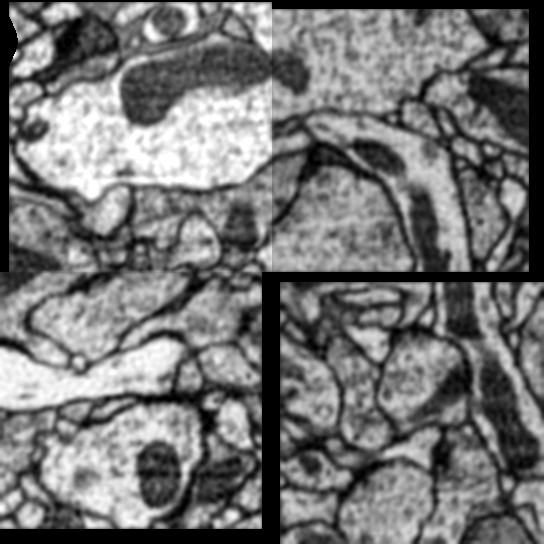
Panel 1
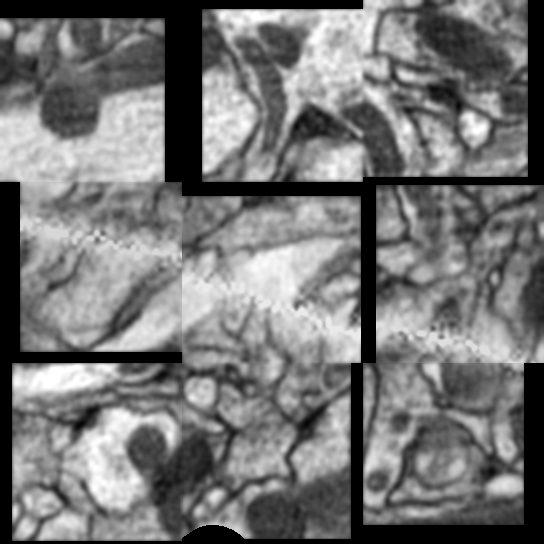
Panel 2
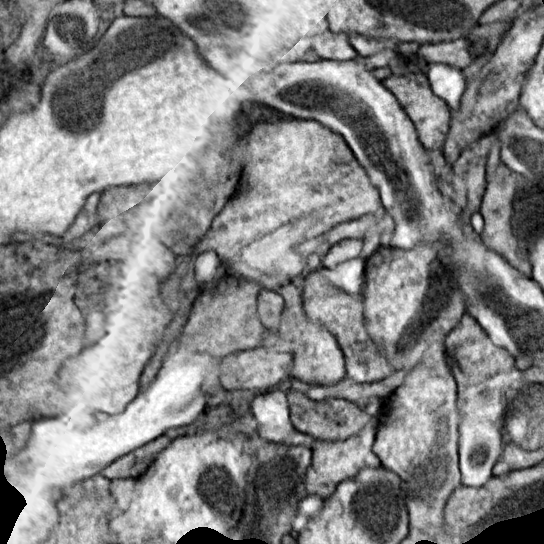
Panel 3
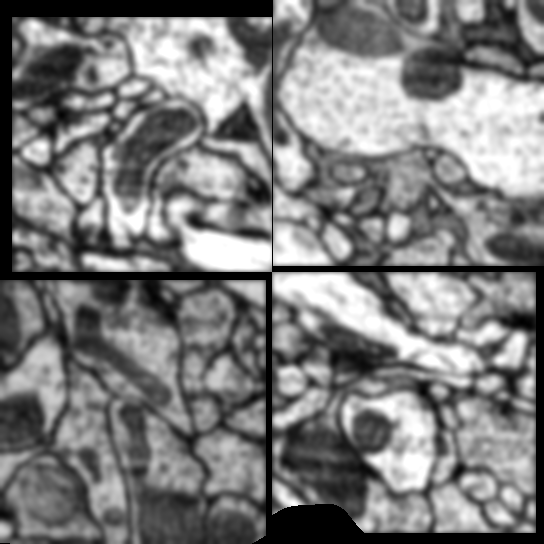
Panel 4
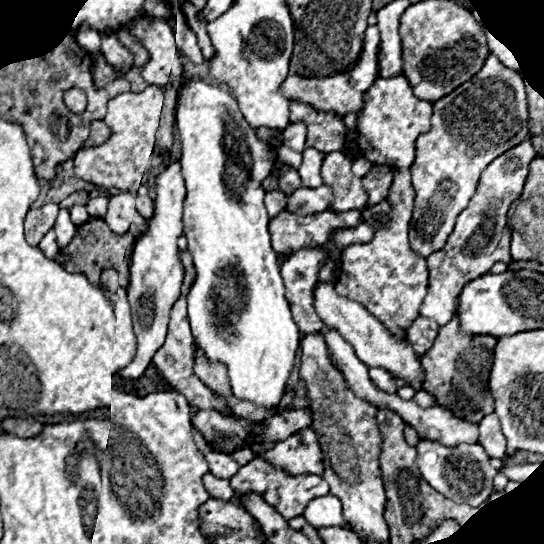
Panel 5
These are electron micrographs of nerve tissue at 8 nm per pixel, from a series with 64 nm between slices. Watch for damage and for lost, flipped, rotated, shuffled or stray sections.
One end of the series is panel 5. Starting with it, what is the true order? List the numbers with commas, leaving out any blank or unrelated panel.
5, 4, 2, 3, 1

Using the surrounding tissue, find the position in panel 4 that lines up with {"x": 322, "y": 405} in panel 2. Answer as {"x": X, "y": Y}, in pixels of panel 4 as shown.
{"x": 172, "y": 422}

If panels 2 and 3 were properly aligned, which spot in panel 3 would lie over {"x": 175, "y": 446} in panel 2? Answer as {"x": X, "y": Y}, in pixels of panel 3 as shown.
{"x": 238, "y": 472}

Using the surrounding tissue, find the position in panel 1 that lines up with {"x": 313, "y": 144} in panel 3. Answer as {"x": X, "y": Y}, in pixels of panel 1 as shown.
{"x": 367, "y": 204}

